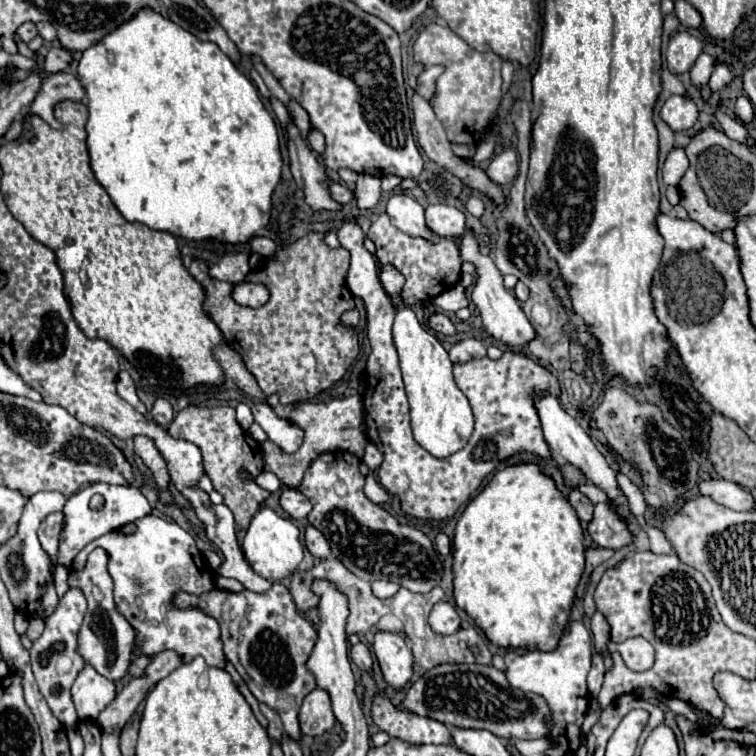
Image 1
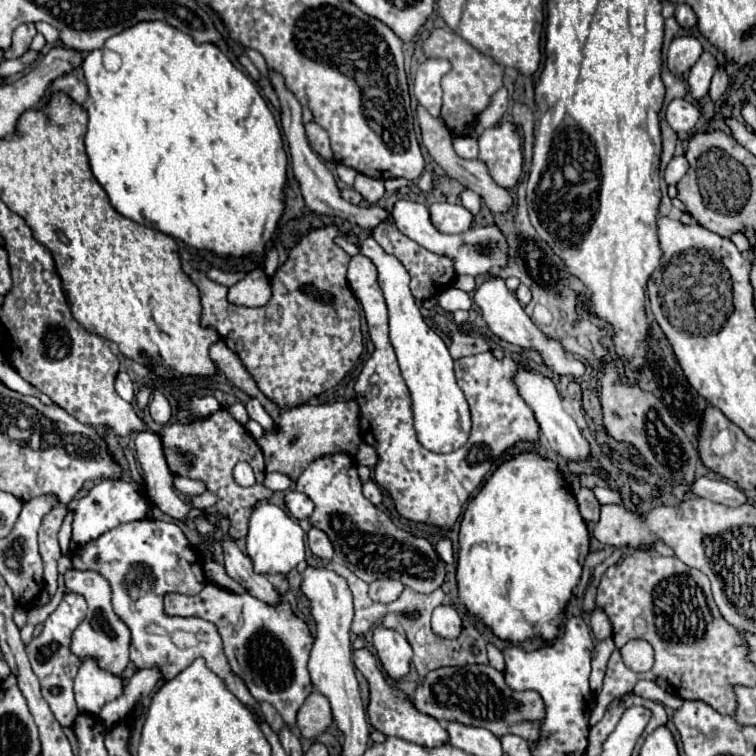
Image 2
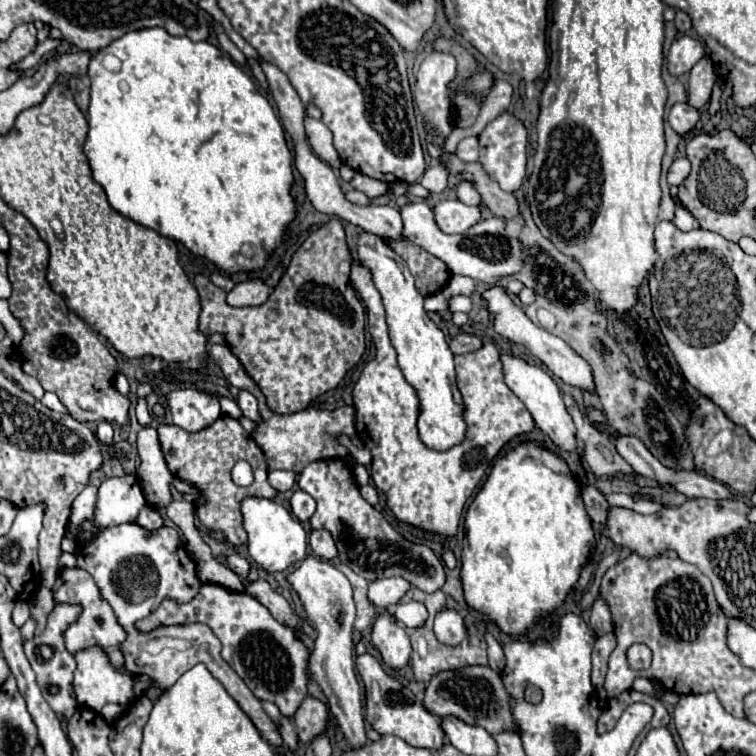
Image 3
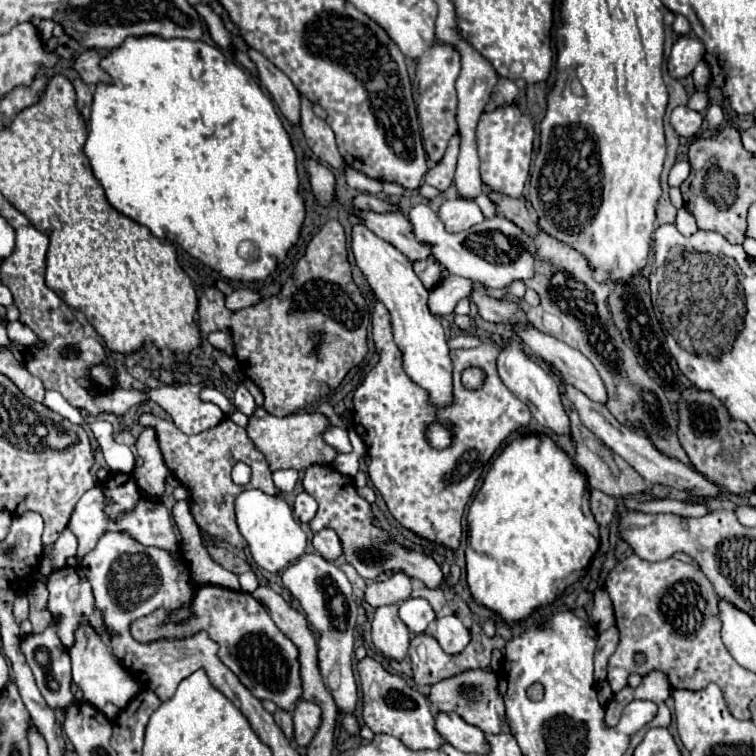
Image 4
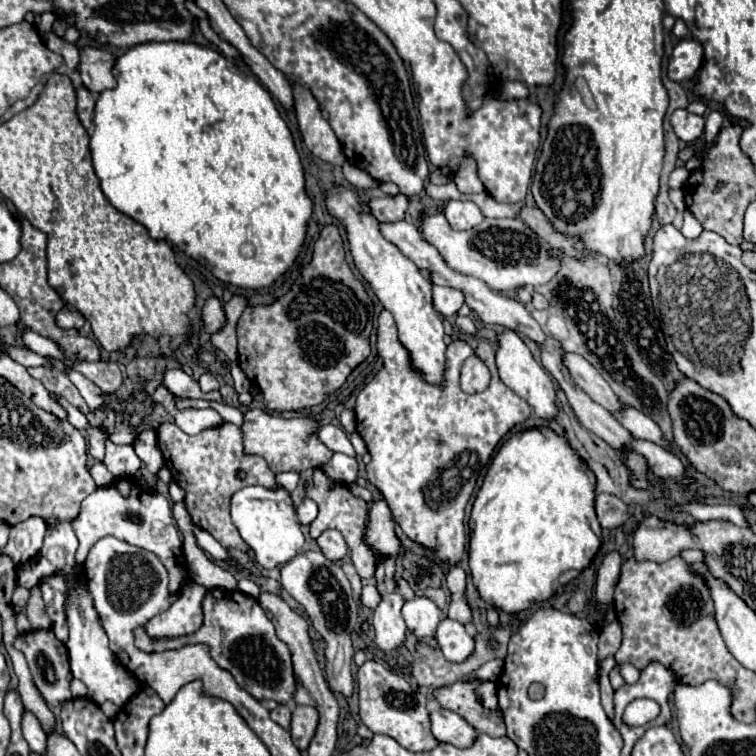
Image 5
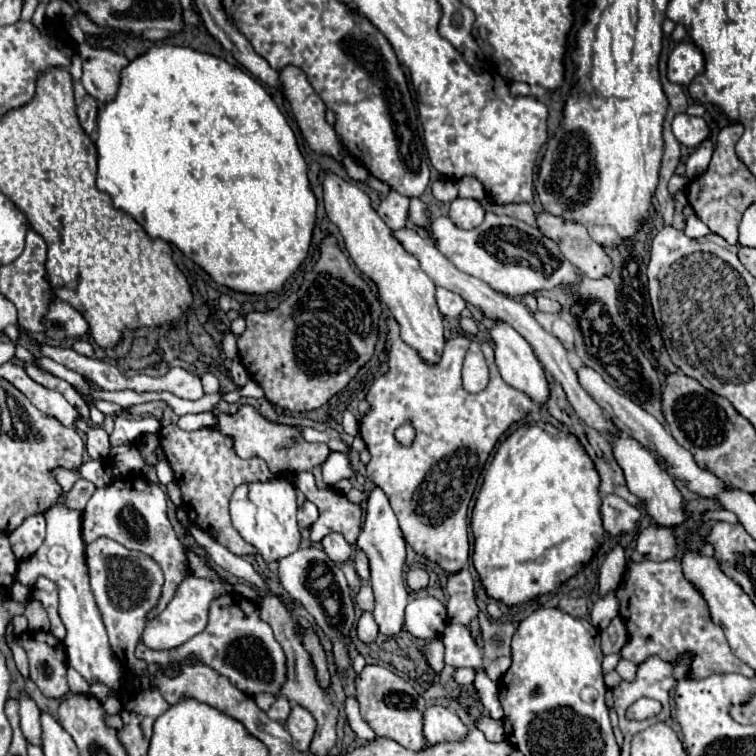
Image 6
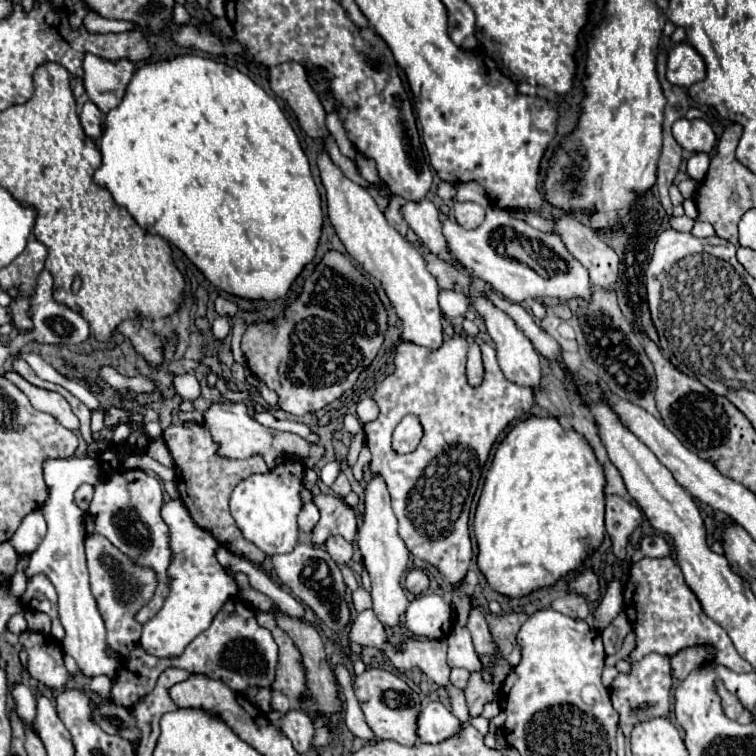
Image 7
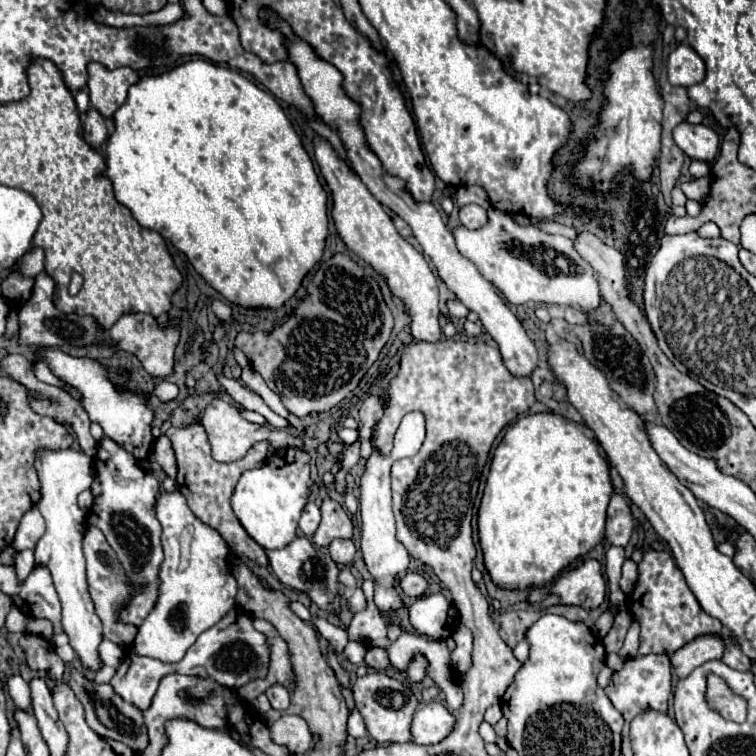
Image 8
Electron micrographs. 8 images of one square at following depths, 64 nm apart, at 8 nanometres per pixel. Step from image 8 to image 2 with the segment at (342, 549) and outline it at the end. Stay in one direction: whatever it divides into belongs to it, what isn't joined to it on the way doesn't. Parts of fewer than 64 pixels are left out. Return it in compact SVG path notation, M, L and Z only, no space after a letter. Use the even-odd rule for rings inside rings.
M310 528L306 538L308 538L308 548L312 550L314 556L318 556L322 560L330 560L334 556L334 548L332 548L328 536L324 532L320 532L318 528Z

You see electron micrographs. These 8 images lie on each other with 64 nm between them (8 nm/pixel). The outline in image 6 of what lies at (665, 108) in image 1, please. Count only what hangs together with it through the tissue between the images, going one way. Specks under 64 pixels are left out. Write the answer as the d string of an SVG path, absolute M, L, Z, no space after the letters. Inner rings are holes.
M676 114L672 120L672 132L676 136L676 140L688 148L698 146L700 142L704 142L710 134L708 124L704 118L698 116L688 116L688 114Z

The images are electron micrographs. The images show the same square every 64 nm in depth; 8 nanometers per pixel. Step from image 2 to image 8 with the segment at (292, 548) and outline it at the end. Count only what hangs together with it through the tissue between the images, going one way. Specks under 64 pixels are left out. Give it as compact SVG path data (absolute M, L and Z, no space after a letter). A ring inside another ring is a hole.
M284 448L276 452L264 466L244 472L234 494L232 510L248 536L266 550L288 546L298 532L298 518L306 506L312 490L310 480L310 456L298 448Z

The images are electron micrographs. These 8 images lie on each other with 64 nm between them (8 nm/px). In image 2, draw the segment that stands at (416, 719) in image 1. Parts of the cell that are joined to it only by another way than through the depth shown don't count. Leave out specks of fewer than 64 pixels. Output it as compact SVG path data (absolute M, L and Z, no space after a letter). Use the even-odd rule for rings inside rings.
M360 648L360 650L354 650L354 664L356 668L366 676L368 684L370 684L370 706L368 706L368 716L370 716L370 724L380 730L382 734L386 736L396 736L396 738L402 738L402 740L408 740L408 742L414 742L414 744L420 744L420 746L442 746L448 742L448 732L446 728L432 716L426 716L422 712L418 712L412 704L410 698L406 698L404 692L392 688L386 684L386 678L382 676L382 672L378 670L378 664L376 664L376 658L366 650L366 648Z

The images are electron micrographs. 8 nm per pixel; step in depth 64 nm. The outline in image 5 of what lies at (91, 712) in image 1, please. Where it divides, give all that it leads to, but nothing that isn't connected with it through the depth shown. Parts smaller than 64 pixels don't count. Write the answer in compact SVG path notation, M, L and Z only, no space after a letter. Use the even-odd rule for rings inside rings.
M70 588L68 596L68 626L70 626L70 640L66 644L68 656L70 656L70 666L72 666L72 676L82 680L88 688L88 698L96 704L104 704L106 700L114 702L118 708L122 708L140 688L140 682L116 660L112 650L108 648L108 636L98 620L98 612L94 610L92 596L86 588Z

